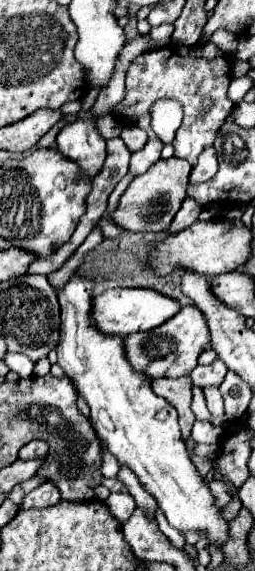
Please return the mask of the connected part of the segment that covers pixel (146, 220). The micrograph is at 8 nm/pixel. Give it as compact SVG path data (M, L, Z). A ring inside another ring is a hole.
M169 158L159 160L153 164L145 174L135 176L125 194L119 198L119 208L113 214L115 224L129 232L159 232L167 230L169 222L173 220L177 208L181 208L181 200L187 196L187 184L189 184L189 172L191 164L181 158Z

